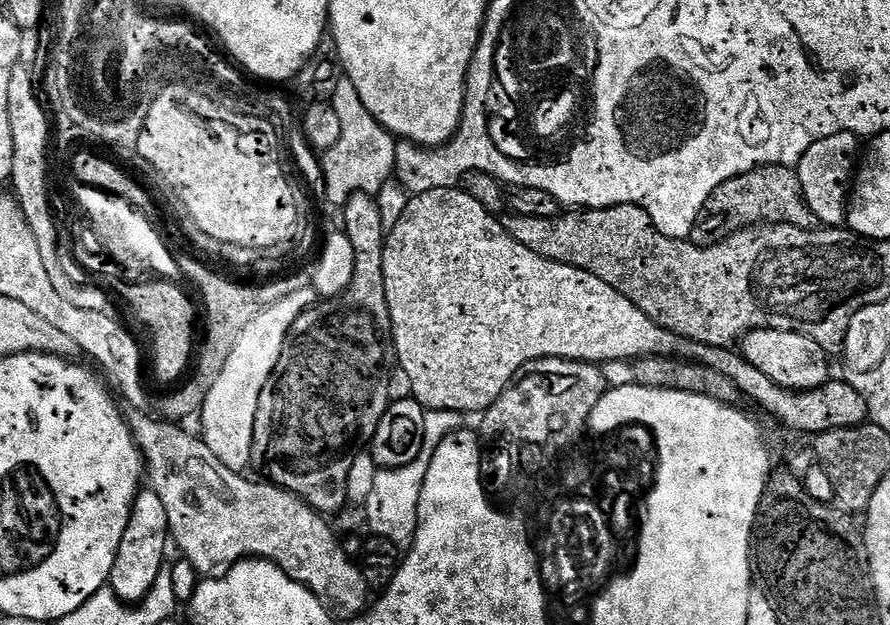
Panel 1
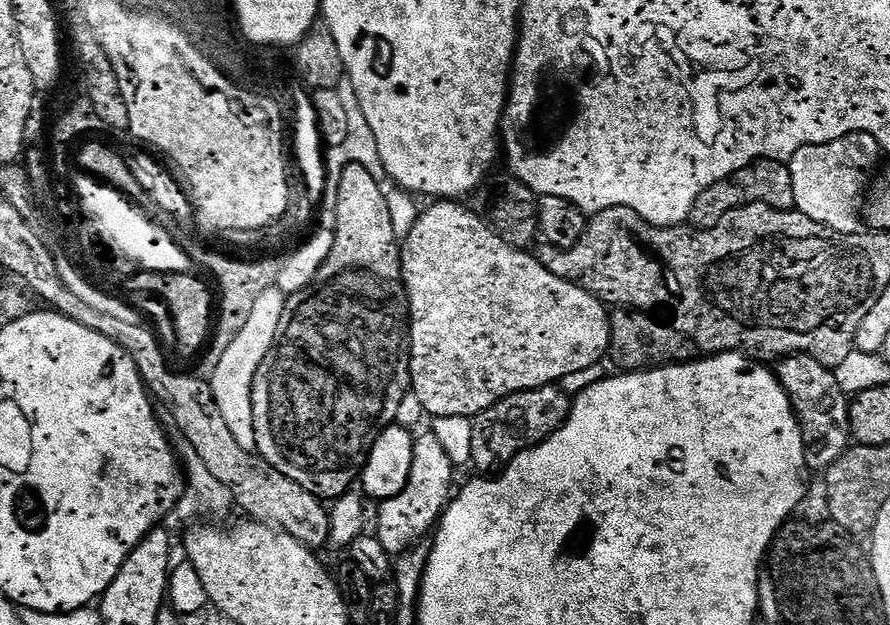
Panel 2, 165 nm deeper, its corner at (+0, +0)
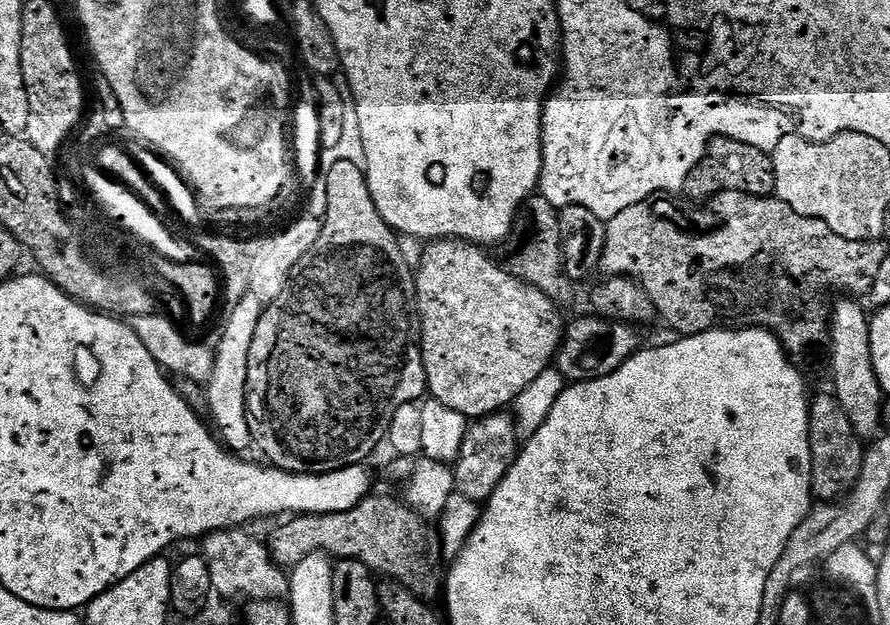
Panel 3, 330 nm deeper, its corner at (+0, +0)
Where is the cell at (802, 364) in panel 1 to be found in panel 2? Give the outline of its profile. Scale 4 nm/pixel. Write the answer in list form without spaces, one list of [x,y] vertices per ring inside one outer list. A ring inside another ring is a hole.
[[[807,354],[783,357],[775,365],[774,371],[777,380],[790,398],[796,421],[800,423],[805,465],[809,469],[828,469],[847,451],[852,440],[850,400],[838,386],[835,371],[822,366],[822,362],[818,362],[813,356]]]

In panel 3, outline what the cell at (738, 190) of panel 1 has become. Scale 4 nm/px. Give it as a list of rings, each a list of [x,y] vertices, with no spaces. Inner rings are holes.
[[[715,136],[704,150],[704,156],[690,170],[682,192],[689,201],[703,202],[711,200],[720,192],[745,192],[751,196],[771,196],[776,191],[774,166],[772,157],[767,152],[754,146],[746,146],[746,142],[731,140],[728,136]]]

